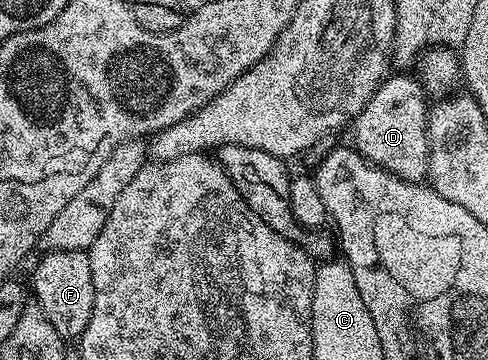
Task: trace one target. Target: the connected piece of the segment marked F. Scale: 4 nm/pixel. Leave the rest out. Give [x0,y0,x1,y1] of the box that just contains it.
[34,252,95,341]

